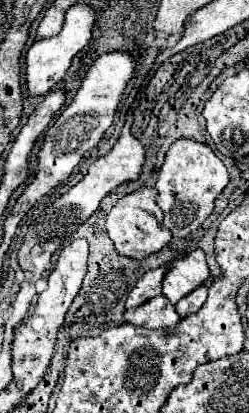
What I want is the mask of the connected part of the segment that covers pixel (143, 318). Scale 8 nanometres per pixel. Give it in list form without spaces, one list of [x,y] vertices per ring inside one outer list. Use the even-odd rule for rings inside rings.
[[[163,295],[153,297],[145,305],[141,305],[141,309],[129,309],[125,313],[127,323],[133,323],[145,329],[173,329],[179,323],[179,319],[181,319],[179,313]]]

